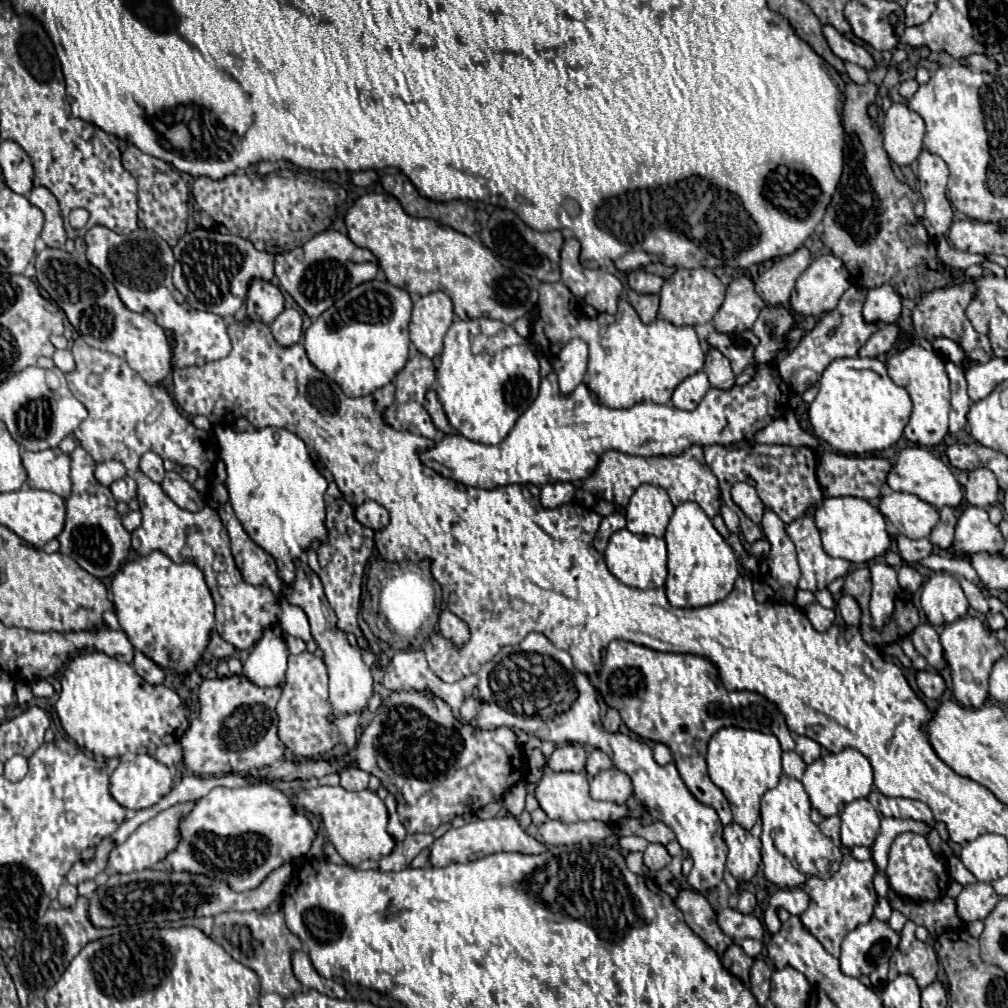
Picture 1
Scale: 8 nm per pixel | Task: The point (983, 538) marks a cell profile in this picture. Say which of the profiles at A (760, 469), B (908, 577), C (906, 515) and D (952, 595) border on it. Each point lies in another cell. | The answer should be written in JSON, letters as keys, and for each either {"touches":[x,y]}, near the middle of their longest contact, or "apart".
{"A":"apart","B":"apart","C":"apart","D":"apart"}

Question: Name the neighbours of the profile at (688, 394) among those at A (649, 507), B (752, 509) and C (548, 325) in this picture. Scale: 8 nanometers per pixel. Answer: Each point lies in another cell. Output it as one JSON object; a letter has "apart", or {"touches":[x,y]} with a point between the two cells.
{"A":"apart","B":"apart","C":{"touches":[680,383]}}

